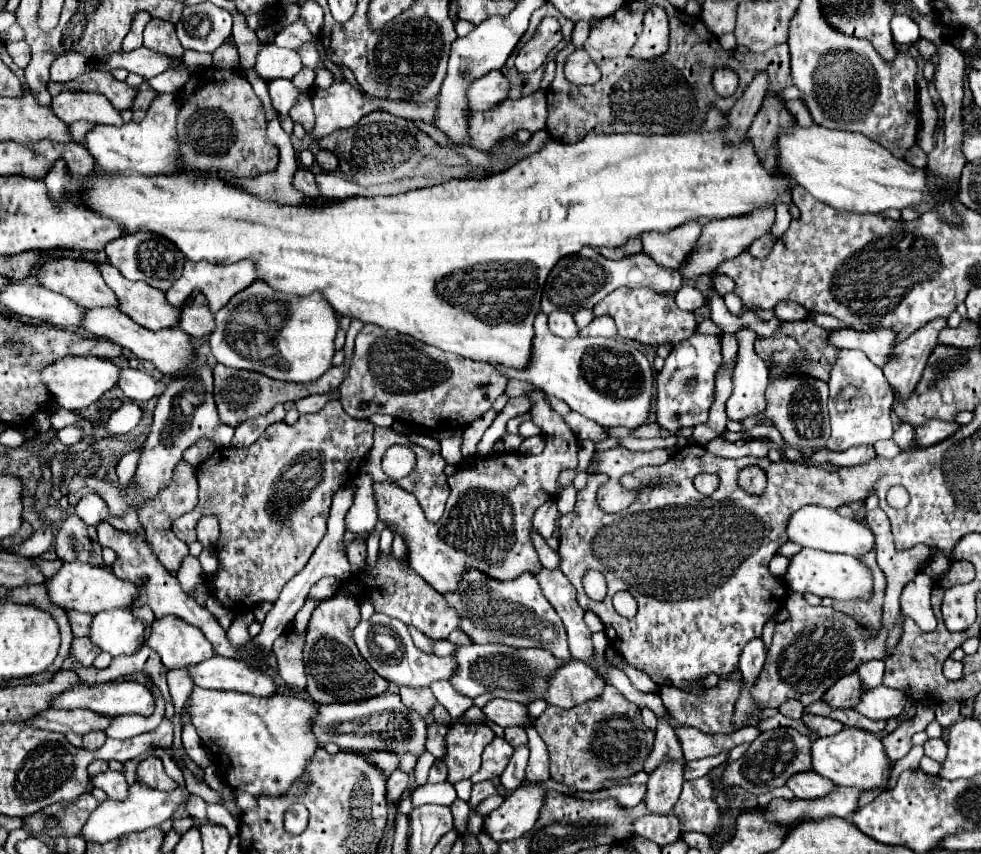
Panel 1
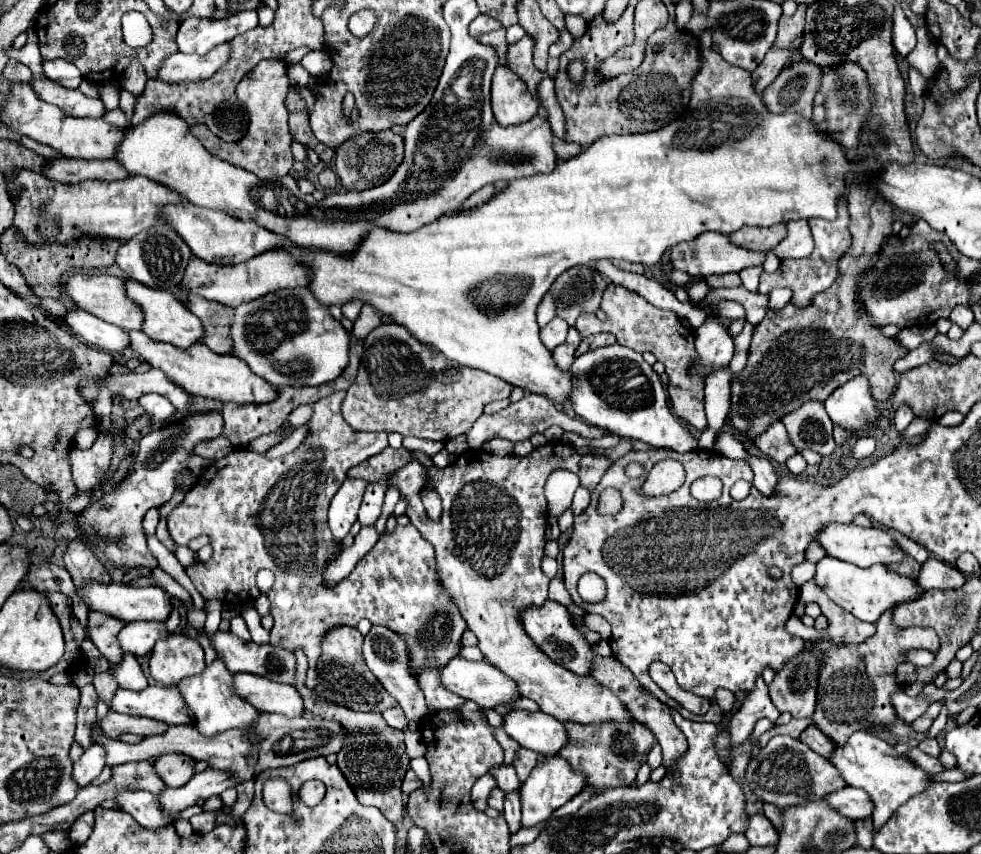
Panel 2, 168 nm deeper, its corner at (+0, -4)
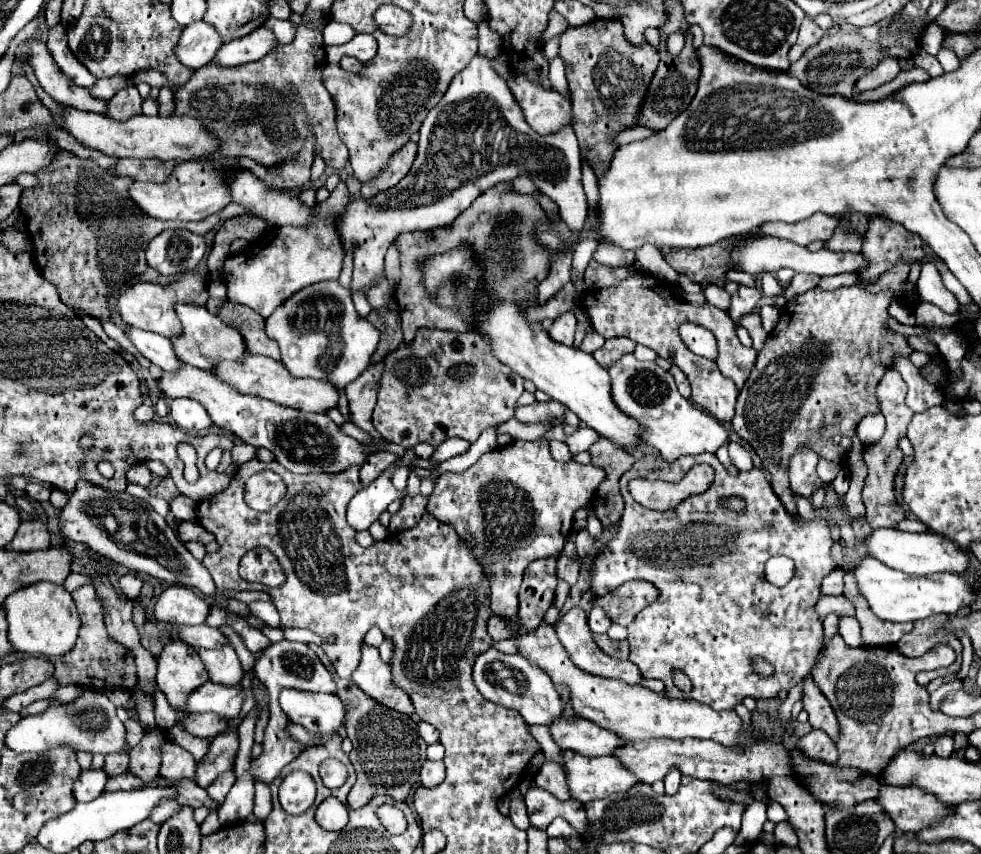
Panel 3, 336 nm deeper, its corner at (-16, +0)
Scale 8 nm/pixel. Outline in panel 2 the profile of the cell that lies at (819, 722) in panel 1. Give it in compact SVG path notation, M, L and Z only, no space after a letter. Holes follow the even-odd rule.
M816 725L806 727L806 731L802 731L802 735L800 735L800 741L806 743L812 751L816 751L822 757L828 757L832 753L832 749L834 749L832 747L834 743L828 737L824 737L824 733L820 733L820 729Z

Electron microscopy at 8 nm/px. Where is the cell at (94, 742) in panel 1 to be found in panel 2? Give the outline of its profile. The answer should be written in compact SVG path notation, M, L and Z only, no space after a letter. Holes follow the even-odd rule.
M92 743L90 749L84 751L84 755L74 763L72 767L72 775L78 783L78 787L86 787L90 785L104 769L106 765L106 753L104 753L104 747Z

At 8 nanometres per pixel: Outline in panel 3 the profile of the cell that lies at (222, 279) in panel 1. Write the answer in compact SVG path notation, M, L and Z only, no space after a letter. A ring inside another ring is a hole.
M340 181L330 193L328 201L318 207L318 219L312 227L274 227L262 239L250 243L240 253L230 255L222 269L228 299L252 307L266 319L284 299L288 299L288 295L300 291L302 287L338 279L344 249L340 249L334 221L340 211L344 211L348 201L348 187L344 181Z

